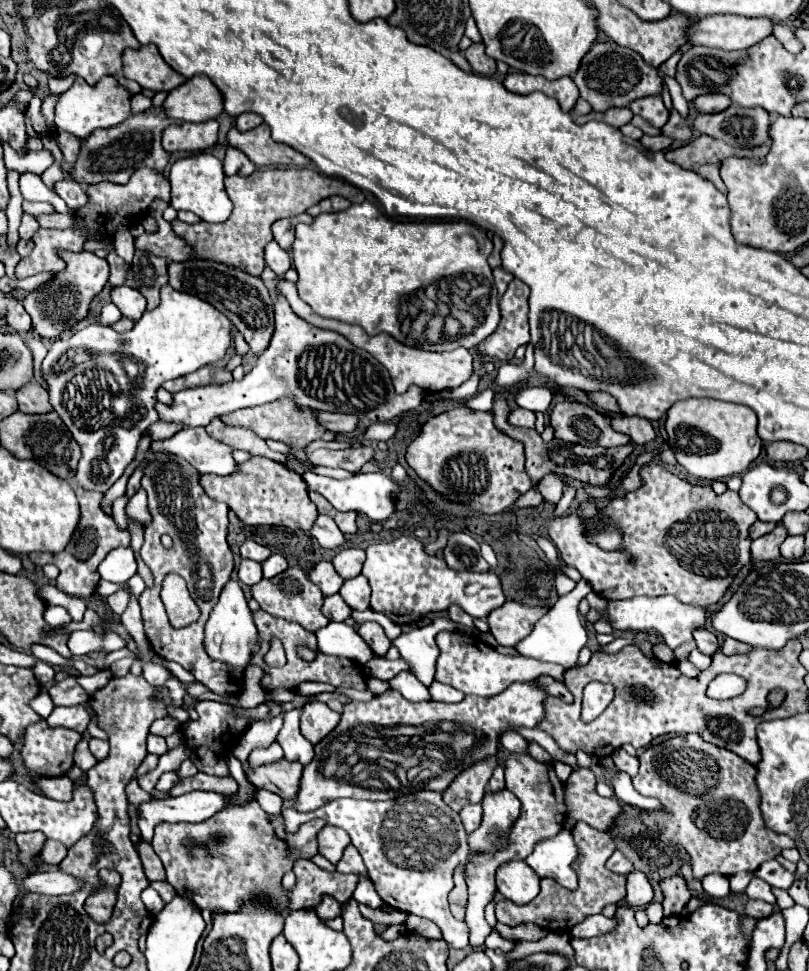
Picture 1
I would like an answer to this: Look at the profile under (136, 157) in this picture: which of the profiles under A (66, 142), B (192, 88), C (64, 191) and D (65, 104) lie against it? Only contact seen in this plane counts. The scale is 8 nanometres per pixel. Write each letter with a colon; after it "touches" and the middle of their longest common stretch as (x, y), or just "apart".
A: touches (76, 156)
B: touches (167, 115)
C: touches (75, 180)
D: touches (106, 127)

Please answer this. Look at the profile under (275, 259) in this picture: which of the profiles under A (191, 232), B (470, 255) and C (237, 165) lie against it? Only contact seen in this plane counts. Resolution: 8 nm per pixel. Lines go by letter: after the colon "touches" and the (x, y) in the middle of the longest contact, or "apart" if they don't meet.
A: touches (264, 251)
B: touches (291, 258)
C: apart

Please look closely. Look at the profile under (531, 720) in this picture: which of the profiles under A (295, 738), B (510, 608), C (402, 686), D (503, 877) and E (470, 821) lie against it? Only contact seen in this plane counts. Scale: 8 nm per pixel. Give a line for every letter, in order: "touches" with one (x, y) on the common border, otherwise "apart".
A: touches (312, 755)
B: apart
C: touches (408, 699)
D: apart
E: apart

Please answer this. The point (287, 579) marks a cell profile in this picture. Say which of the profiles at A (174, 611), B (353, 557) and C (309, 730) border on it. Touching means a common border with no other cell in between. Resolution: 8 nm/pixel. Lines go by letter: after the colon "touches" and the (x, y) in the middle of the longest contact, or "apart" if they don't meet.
A: apart
B: apart
C: apart

